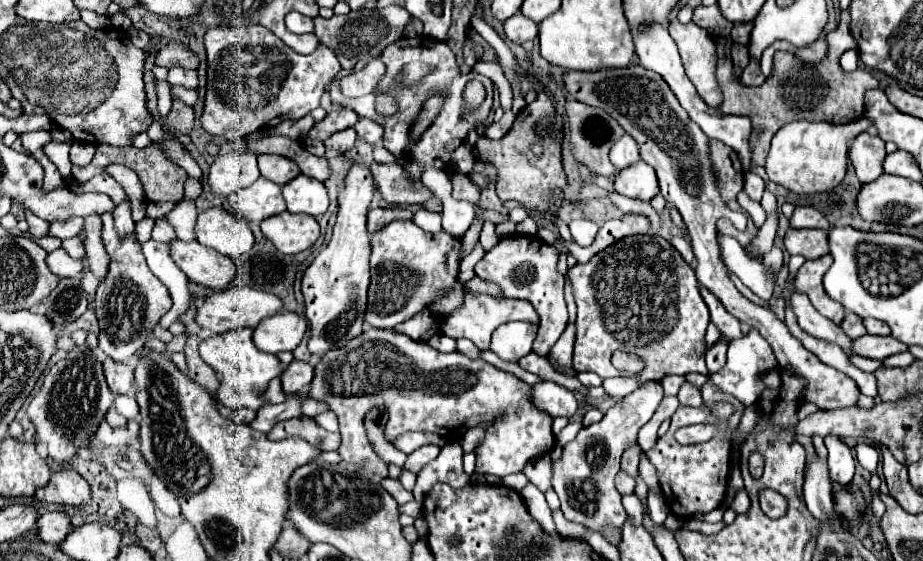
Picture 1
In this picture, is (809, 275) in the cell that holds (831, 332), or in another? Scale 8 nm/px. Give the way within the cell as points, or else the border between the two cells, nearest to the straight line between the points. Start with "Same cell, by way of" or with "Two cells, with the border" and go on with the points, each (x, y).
Two cells, with the border (794, 277), (797, 290), (806, 294), (811, 304), (823, 316), (832, 320), (835, 324), (841, 325)

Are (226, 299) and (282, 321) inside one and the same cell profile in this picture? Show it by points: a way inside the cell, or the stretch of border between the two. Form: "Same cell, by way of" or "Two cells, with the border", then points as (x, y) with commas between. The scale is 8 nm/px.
Two cells, with the border (254, 329), (263, 318), (274, 316), (277, 312), (282, 312), (284, 309)

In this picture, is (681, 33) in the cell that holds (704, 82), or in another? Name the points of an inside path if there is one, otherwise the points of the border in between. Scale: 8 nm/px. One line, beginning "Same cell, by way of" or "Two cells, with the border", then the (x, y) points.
Same cell, by way of (699, 55)

